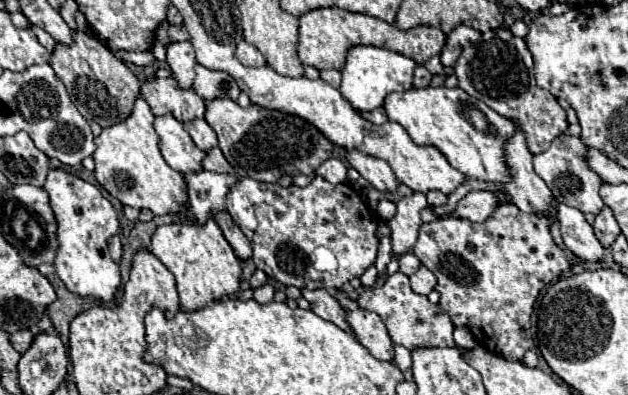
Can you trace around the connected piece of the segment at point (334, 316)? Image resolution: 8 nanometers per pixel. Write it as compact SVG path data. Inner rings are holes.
M302 289L302 295L304 295L304 299L310 301L312 311L314 311L316 315L320 315L322 319L334 323L334 325L340 327L342 331L352 333L352 327L350 327L348 321L346 321L346 311L344 311L342 305L334 299L334 295L330 295L326 289L316 289L316 291Z

